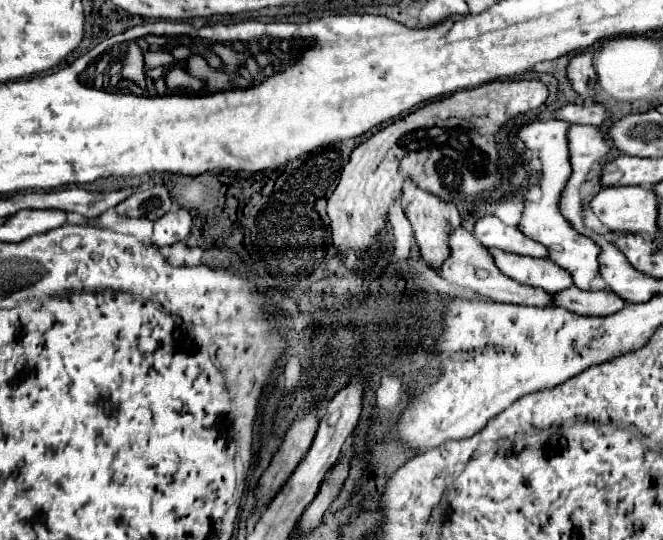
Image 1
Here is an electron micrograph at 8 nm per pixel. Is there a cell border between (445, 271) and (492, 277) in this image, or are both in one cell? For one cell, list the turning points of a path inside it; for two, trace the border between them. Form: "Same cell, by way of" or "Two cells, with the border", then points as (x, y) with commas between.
Same cell, by way of (480, 285)

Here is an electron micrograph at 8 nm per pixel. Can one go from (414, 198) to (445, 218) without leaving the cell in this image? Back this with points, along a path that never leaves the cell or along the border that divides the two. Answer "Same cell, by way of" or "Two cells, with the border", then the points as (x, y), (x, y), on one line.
Same cell, by way of (432, 205)

